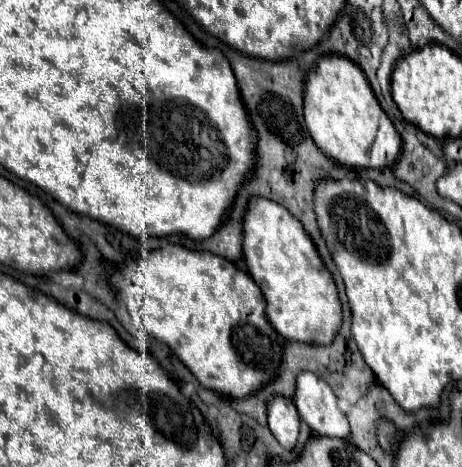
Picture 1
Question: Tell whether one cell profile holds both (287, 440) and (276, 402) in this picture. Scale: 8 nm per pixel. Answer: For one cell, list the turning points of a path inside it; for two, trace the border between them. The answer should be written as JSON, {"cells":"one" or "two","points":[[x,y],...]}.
{"cells":"one","points":[[285,438]]}

